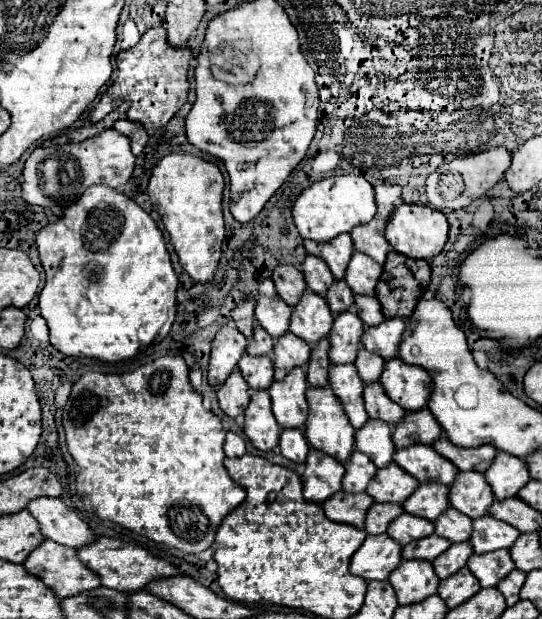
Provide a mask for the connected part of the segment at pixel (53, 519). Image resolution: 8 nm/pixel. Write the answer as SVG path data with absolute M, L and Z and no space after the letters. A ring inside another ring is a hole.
M35 499L27 505L29 513L39 521L45 539L79 549L97 539L95 531L61 499Z

